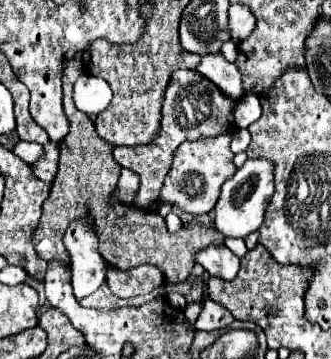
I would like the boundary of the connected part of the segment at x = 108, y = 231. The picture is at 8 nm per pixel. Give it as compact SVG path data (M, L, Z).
M71 59L63 71L63 105L65 105L65 113L69 115L69 123L71 123L71 131L69 135L59 143L59 171L55 175L55 181L53 181L53 187L51 187L51 193L47 197L47 201L43 203L43 213L41 213L41 219L39 219L39 225L37 229L33 231L33 247L37 251L37 255L41 259L61 259L61 261L69 261L69 257L65 255L65 245L63 245L63 233L69 225L69 221L73 217L79 217L83 215L85 211L91 213L93 217L93 225L97 229L97 235L99 235L99 253L103 255L103 259L117 267L117 269L133 269L137 265L143 265L143 263L149 263L149 265L155 265L163 271L165 275L165 285L179 285L179 283L185 283L187 277L191 275L191 269L195 267L195 255L209 247L209 245L223 245L223 239L221 235L217 235L217 231L213 231L213 227L205 229L205 227L199 227L199 225L185 225L179 233L169 233L167 231L167 225L165 225L165 219L159 215L159 213L153 213L153 211L141 211L133 205L111 205L109 203L109 197L117 185L117 179L119 179L119 171L121 167L115 163L113 159L113 145L103 141L95 129L95 123L85 115L81 113L75 103L73 103L73 83L77 81L77 77L83 73L83 63L79 59Z

